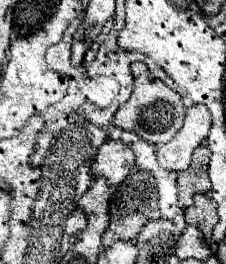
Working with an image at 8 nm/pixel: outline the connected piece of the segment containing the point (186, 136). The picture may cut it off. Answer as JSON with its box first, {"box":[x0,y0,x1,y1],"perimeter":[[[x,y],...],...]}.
{"box":[158,105,210,171],"perimeter":[[[192,105],[186,113],[184,127],[174,135],[174,139],[166,145],[158,145],[160,165],[168,171],[184,171],[192,161],[194,149],[208,137],[210,125],[210,111],[204,105]]]}

